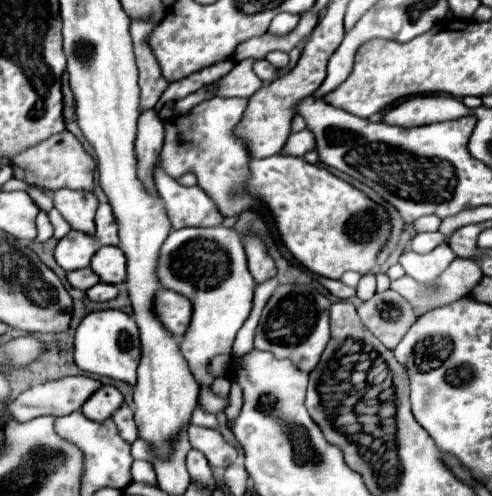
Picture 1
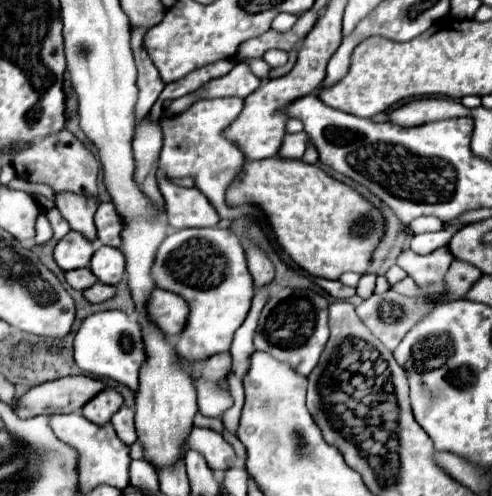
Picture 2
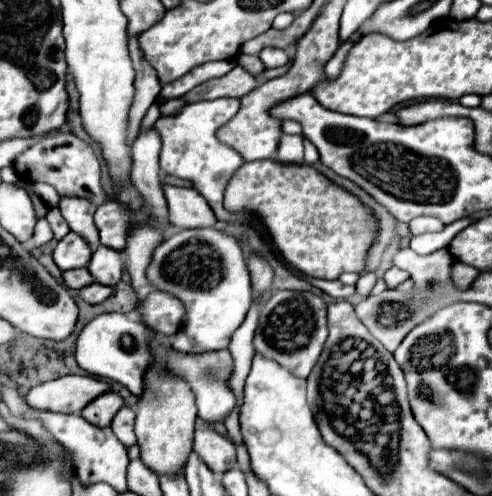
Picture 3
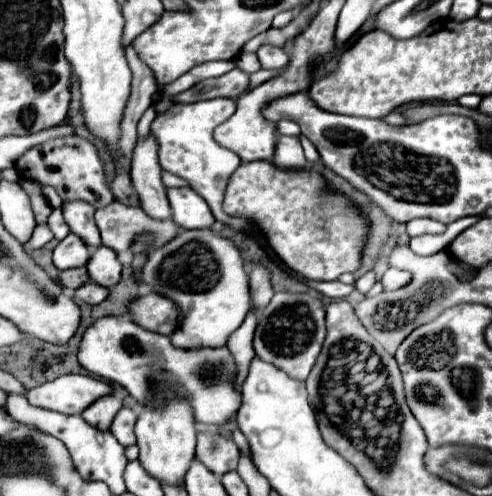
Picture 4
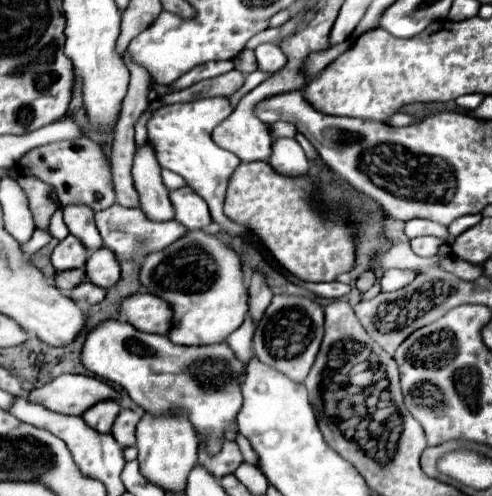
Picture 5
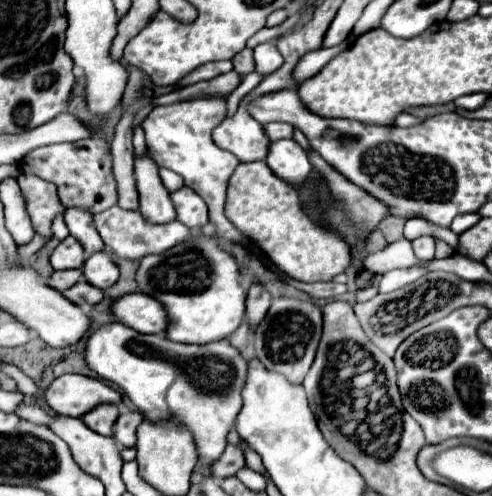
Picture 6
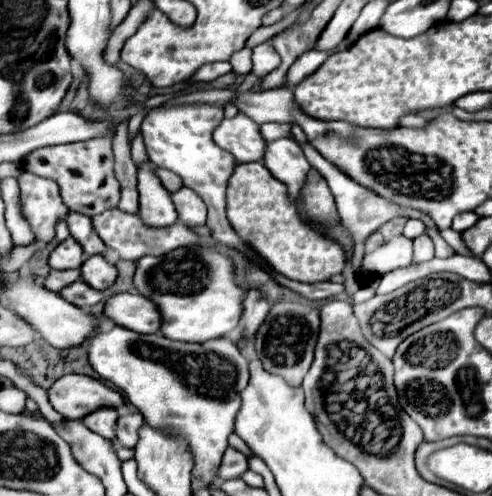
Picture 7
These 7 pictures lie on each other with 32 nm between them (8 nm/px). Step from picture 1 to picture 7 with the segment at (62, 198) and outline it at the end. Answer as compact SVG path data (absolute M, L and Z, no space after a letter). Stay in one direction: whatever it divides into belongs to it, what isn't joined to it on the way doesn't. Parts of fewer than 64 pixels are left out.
M70 210L64 220L66 220L68 228L70 228L70 234L82 244L82 248L84 248L84 252L88 256L92 256L92 254L106 254L106 246L100 240L100 236L96 234L96 230L92 226L92 220L86 214Z

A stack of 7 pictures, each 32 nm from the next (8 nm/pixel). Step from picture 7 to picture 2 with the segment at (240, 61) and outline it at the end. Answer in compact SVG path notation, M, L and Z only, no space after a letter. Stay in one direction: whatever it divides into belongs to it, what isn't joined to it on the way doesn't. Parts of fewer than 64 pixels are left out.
M248 60L250 62L250 68L252 68L252 72L260 78L260 80L270 80L270 66L264 62L264 60Z

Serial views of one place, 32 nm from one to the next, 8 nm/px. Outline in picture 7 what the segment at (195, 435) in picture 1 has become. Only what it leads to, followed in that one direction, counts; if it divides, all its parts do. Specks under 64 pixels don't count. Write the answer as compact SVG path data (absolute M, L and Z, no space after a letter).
M228 446L224 452L224 458L218 466L218 478L220 480L228 480L228 478L240 478L242 472L248 470L248 462L246 456L242 452L238 452L236 448Z

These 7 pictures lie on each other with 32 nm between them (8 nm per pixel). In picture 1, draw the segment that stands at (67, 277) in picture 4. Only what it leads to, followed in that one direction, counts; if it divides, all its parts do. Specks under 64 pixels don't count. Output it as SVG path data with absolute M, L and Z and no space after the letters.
M82 268L68 272L68 282L78 290L90 290L94 284L100 282L100 276L92 268Z

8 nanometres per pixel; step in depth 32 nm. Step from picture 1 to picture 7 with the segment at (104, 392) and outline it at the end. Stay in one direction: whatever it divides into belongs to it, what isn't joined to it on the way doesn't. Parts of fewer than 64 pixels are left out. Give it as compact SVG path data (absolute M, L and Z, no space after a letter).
M98 408L98 410L94 410L94 412L90 412L88 416L84 416L84 424L92 430L92 432L96 432L96 434L100 434L100 436L104 436L104 438L110 438L110 440L114 440L114 426L116 426L116 420L118 420L118 410L116 408Z

